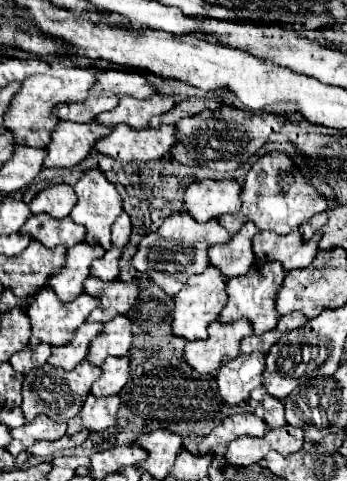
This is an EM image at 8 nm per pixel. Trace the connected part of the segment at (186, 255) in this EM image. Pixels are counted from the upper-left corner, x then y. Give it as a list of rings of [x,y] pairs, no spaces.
[[[186,211],[172,213],[164,219],[162,227],[154,233],[148,233],[142,237],[140,247],[132,259],[134,269],[146,273],[150,279],[154,279],[168,295],[176,295],[188,281],[190,275],[202,273],[208,265],[208,249],[216,243],[228,243],[232,235],[220,225],[218,219],[210,219],[206,223],[198,223],[196,219],[190,219]]]

